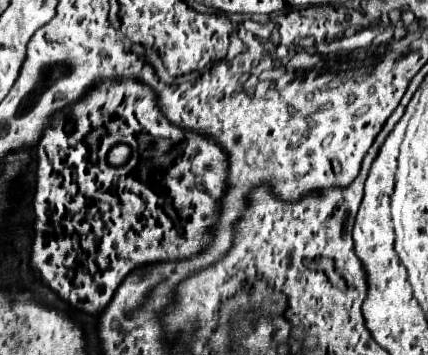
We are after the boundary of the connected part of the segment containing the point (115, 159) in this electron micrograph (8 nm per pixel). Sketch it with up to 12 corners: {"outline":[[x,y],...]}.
{"outline":[[127,145],[109,151],[109,165],[123,165],[131,151]]}

